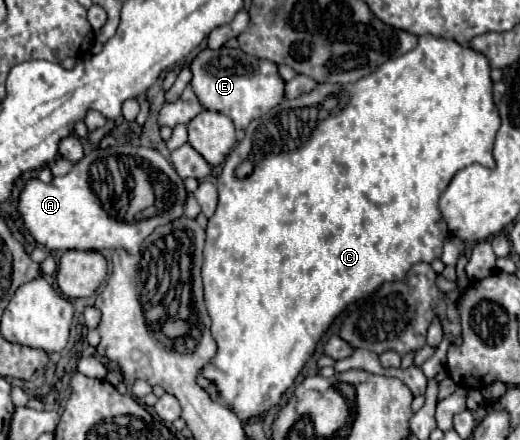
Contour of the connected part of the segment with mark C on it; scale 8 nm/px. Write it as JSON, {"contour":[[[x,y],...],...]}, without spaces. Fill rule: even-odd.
{"contour":[[[422,35],[416,49],[412,49],[410,53],[398,57],[398,59],[390,59],[386,61],[382,67],[378,67],[374,73],[370,73],[368,77],[362,77],[358,79],[356,83],[348,83],[348,85],[330,85],[330,83],[322,83],[318,85],[314,91],[298,97],[298,99],[288,99],[288,101],[282,101],[280,105],[276,105],[274,109],[270,109],[270,113],[254,119],[248,127],[246,127],[246,137],[230,151],[226,163],[224,163],[224,169],[218,177],[218,207],[214,211],[214,215],[208,219],[208,227],[206,227],[206,247],[204,247],[204,263],[202,263],[202,285],[204,285],[204,299],[206,299],[206,309],[208,309],[208,315],[210,315],[210,331],[212,331],[212,337],[218,345],[218,351],[214,355],[214,359],[202,367],[202,375],[206,379],[210,379],[220,395],[220,399],[230,407],[230,411],[234,411],[234,415],[238,415],[238,419],[244,423],[244,421],[260,421],[262,423],[262,415],[280,403],[282,395],[292,387],[294,379],[300,375],[302,367],[308,363],[308,359],[314,355],[316,351],[316,345],[318,341],[322,339],[322,335],[328,331],[328,327],[332,325],[332,321],[352,303],[352,301],[358,301],[362,297],[366,297],[368,293],[372,293],[374,289],[378,289],[382,283],[386,281],[402,281],[408,273],[408,269],[412,267],[412,263],[432,263],[434,259],[438,259],[442,255],[442,247],[444,247],[444,241],[450,237],[450,231],[446,227],[446,221],[442,219],[440,215],[440,209],[438,209],[438,199],[440,195],[444,193],[444,189],[448,187],[450,179],[454,177],[456,171],[472,165],[472,163],[480,163],[484,167],[494,167],[494,159],[492,159],[492,145],[494,145],[494,137],[496,137],[496,131],[500,127],[500,117],[498,117],[498,111],[496,111],[496,105],[492,101],[492,79],[490,79],[490,65],[488,65],[488,59],[476,51],[472,51],[470,47],[462,47],[458,45],[456,41],[452,39],[442,39],[442,37],[432,37],[432,35]]]}

